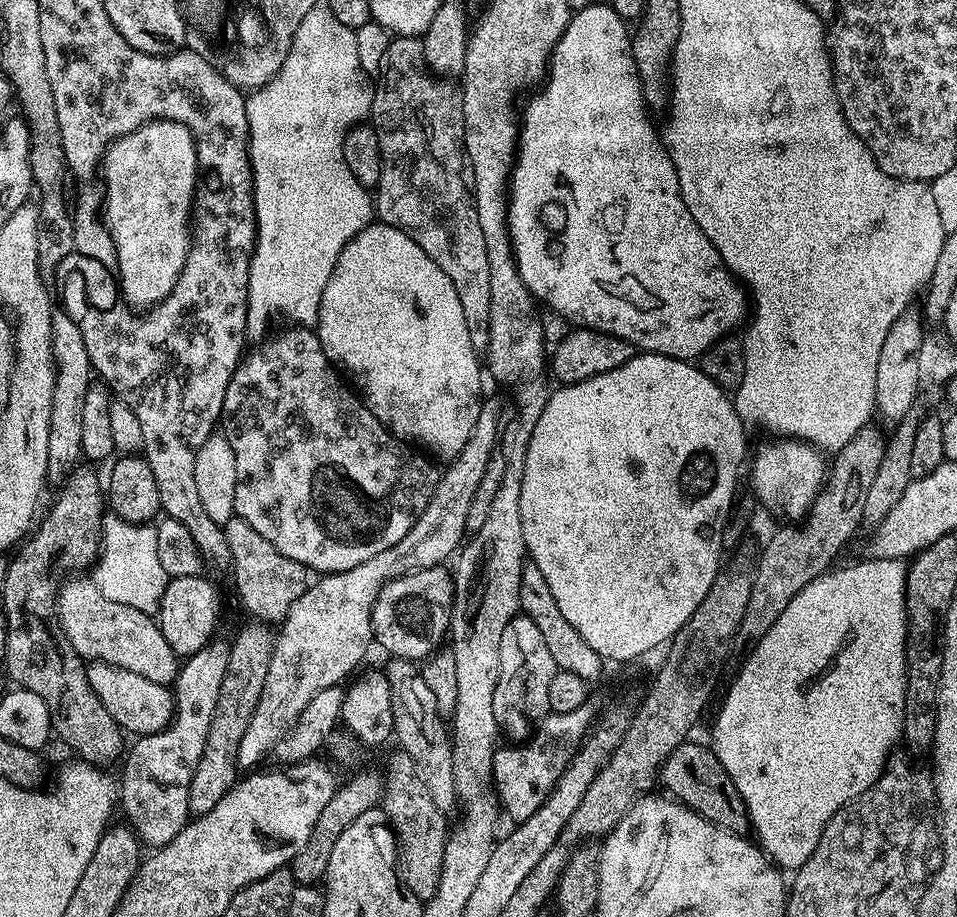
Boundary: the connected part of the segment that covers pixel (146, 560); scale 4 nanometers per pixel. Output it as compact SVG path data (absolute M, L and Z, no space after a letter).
M105 515L100 554L91 569L90 579L110 602L122 602L122 606L134 606L134 610L149 614L159 613L162 594L170 578L166 570L162 570L162 561L158 558L155 527L151 523L131 524L121 516Z

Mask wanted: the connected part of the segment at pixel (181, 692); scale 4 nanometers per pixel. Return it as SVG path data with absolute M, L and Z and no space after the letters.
M213 638L202 646L193 656L181 663L180 671L174 681L174 715L172 723L167 724L161 732L149 736L141 736L136 745L127 749L123 757L124 773L118 776L118 804L128 815L127 823L145 845L152 844L153 849L170 843L188 824L188 787L190 778L194 778L194 770L198 766L198 758L202 758L202 750L206 746L206 734L210 730L210 722L214 718L214 710L218 702L218 694L222 686L222 678L226 674L229 641Z

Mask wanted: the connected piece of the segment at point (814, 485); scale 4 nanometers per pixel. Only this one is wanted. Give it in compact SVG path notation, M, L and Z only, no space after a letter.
M764 438L750 456L752 483L750 488L757 501L772 512L789 516L789 521L799 522L808 515L816 496L826 483L825 453L804 440L791 438Z

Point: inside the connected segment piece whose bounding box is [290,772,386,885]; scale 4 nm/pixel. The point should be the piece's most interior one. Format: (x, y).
(362, 792)

